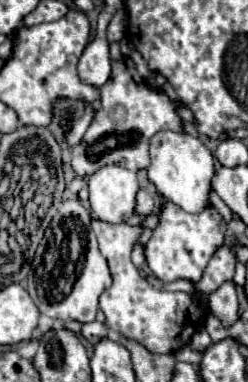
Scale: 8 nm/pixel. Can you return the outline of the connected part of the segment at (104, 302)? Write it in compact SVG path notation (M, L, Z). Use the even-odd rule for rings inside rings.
M94 220L92 228L98 236L100 252L106 256L114 278L112 286L104 290L100 296L100 310L106 314L108 328L120 336L140 342L146 350L154 354L176 352L184 344L188 344L192 334L198 332L206 320L200 300L194 294L156 290L142 278L142 274L130 260L130 252L140 236L140 230L136 226L108 224ZM192 316L194 316L194 326L192 326Z

